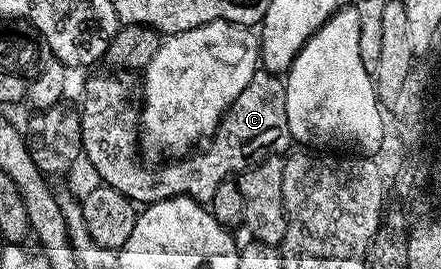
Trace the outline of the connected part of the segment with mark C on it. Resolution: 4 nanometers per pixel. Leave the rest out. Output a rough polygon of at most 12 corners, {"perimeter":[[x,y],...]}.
{"perimeter":[[258,69],[207,146],[149,165],[141,92],[92,75],[82,155],[137,205],[214,189],[293,146],[286,82]]}

